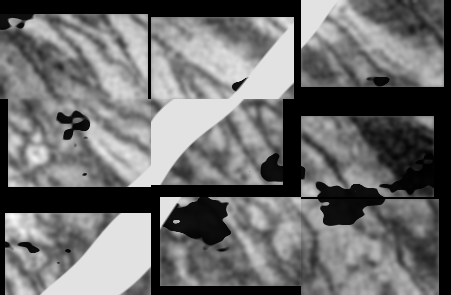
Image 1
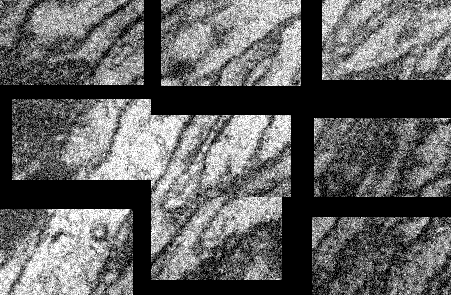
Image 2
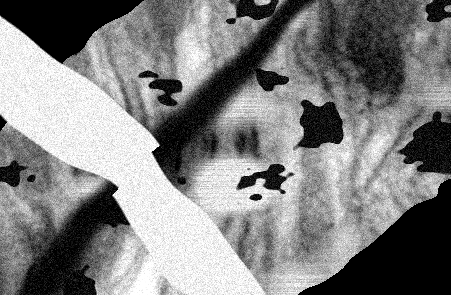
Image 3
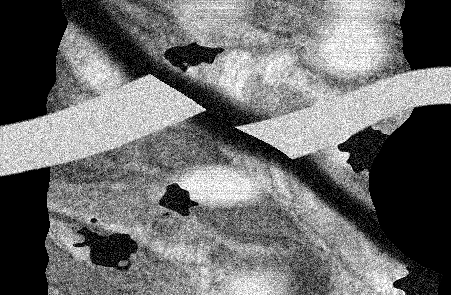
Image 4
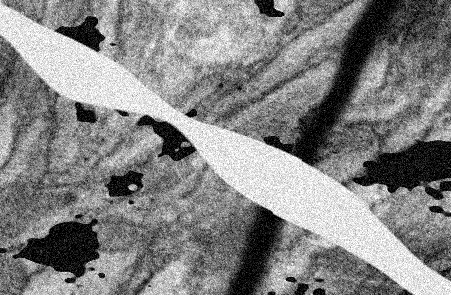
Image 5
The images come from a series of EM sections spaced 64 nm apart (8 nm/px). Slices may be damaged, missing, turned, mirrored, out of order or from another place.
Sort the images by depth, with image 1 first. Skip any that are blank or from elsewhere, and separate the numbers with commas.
1, 2, 3, 4, 5

